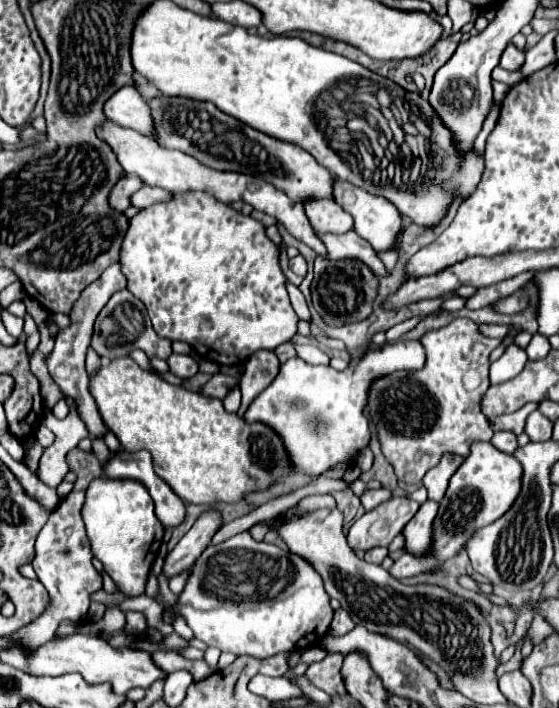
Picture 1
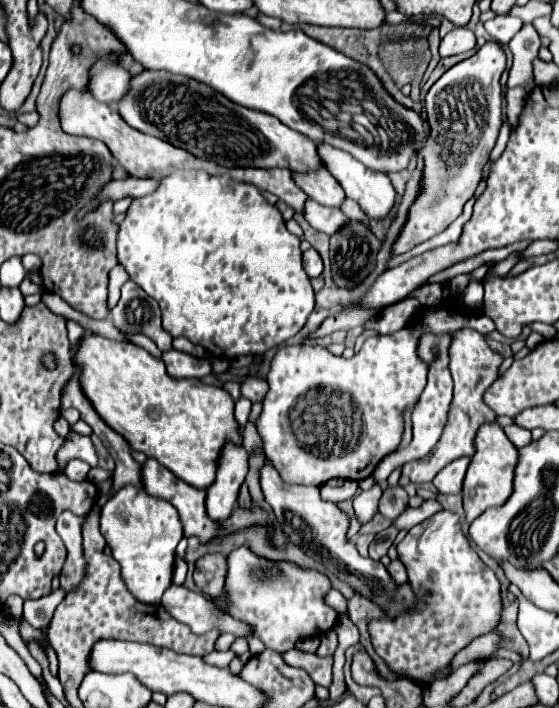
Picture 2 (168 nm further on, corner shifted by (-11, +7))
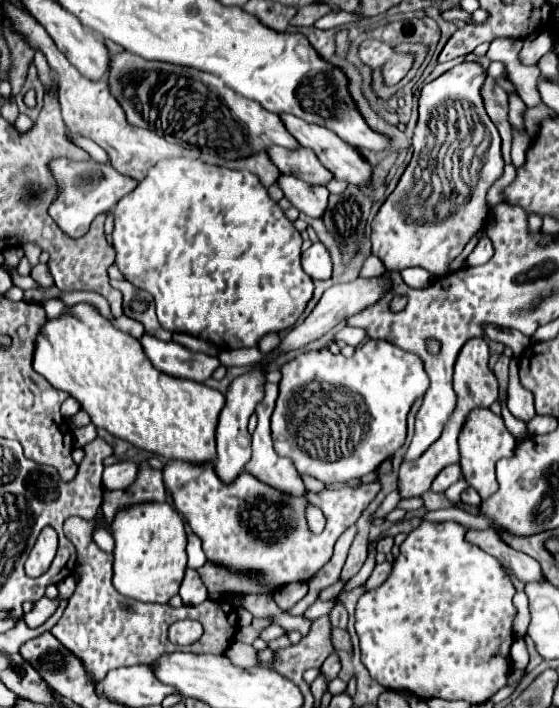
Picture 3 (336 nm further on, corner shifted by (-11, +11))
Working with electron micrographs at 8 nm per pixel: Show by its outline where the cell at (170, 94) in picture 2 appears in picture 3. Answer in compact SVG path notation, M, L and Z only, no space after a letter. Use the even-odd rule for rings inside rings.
M127 50L109 54L107 82L111 94L127 114L127 122L163 136L167 142L189 150L213 152L225 160L237 160L251 152L261 152L271 144L297 148L299 144L277 114L267 112L261 104L247 100L227 88L221 78L169 62L143 60Z

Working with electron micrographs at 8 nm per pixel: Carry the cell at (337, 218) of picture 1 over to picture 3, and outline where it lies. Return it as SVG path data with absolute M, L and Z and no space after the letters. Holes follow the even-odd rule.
M271 146L265 150L269 160L279 168L279 172L283 174L291 174L295 178L301 178L307 184L319 184L325 186L333 176L331 172L327 172L327 168L323 168L323 164L319 164L315 152L311 152L309 148L281 148L281 146Z

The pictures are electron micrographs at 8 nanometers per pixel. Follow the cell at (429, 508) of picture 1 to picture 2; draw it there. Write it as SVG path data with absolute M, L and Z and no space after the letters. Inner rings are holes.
M441 510L435 516L423 520L421 524L413 526L403 542L397 546L399 558L409 570L409 582L417 592L419 606L415 612L403 614L397 620L373 620L369 624L371 640L377 654L397 672L405 674L409 680L423 684L433 680L433 672L443 670L449 660L465 648L473 638L491 632L499 622L501 614L501 596L499 596L499 580L491 568L487 568L477 552L469 546L469 540L461 532L461 518L449 510Z

